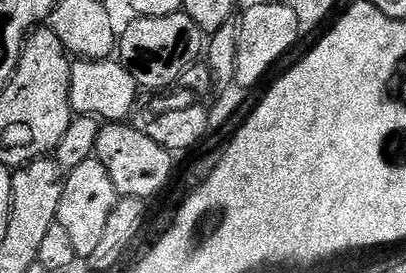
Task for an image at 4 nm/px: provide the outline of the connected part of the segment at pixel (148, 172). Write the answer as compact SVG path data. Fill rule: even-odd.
M120 122L103 125L98 131L94 153L98 162L104 164L112 184L121 197L153 200L170 182L175 155L160 148L156 140L148 140L148 136L137 125L130 125Z

